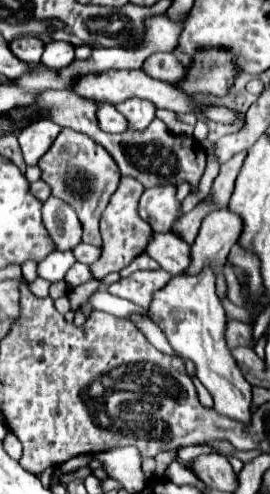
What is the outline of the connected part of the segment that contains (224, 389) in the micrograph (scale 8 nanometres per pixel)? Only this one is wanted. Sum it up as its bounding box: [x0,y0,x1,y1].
[148,268,252,422]

